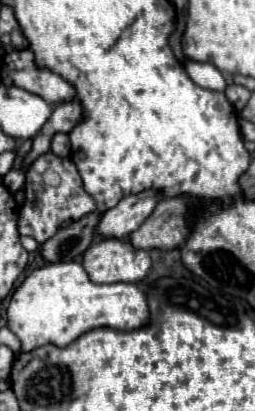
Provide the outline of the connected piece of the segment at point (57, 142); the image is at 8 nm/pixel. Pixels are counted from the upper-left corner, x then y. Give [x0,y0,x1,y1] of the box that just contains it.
[52,134,70,158]

